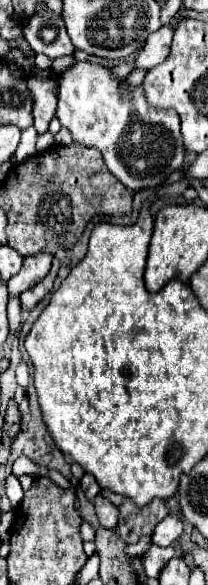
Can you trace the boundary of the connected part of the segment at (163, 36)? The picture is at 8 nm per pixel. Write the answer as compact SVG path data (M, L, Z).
M161 25L159 31L155 31L147 37L143 51L137 55L137 69L151 69L151 67L163 63L163 59L167 59L169 51L171 51L173 31L175 31L173 25Z

